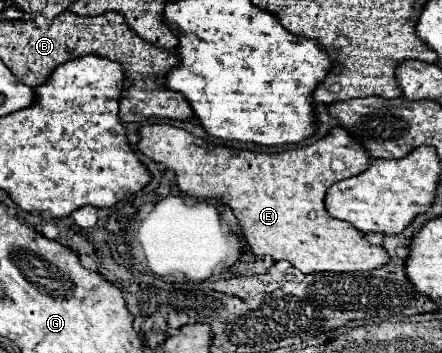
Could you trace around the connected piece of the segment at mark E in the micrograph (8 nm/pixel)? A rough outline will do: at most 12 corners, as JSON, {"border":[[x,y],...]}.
{"border":[[143,125],[137,149],[219,199],[259,257],[303,273],[389,261],[323,197],[365,171],[341,127],[259,153]]}

